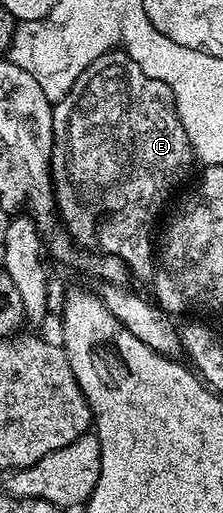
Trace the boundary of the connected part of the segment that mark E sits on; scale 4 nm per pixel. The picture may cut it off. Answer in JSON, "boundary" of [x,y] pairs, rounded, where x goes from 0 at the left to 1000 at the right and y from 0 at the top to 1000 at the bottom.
{"boundary":[[[552,99],[466,103],[444,119],[404,123],[404,131],[386,131],[386,138],[368,138],[368,146],[350,146],[323,175],[283,193],[247,199],[233,214],[233,238],[256,263],[278,261],[278,283],[287,275],[287,290],[305,296],[305,322],[278,324],[274,329],[265,324],[265,343],[242,353],[251,411],[305,460],[323,464],[345,480],[372,481],[381,487],[444,489],[453,495],[520,501],[534,509],[552,509],[574,519],[596,542],[605,538],[668,538],[664,542],[677,542],[691,532],[691,456],[704,452],[695,431],[713,427],[717,413],[731,411],[735,398],[753,392],[753,374],[785,361],[816,359],[839,349],[861,322],[870,324],[861,281],[852,271],[834,271],[834,255],[798,232],[789,195],[771,183],[771,172],[709,154],[673,154],[673,146],[655,146],[655,138],[637,138],[637,131],[619,131],[619,123],[578,119],[570,103]]]}

